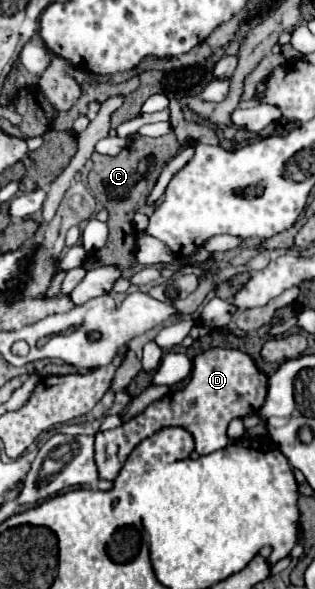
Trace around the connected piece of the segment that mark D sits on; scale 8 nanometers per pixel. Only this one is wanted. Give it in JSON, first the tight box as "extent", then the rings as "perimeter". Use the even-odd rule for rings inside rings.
{"extent":[95,348,267,480],"perimeter":[[[211,348],[193,358],[187,386],[149,404],[145,412],[123,422],[119,428],[95,434],[95,464],[101,480],[115,480],[127,456],[145,438],[167,426],[185,428],[195,440],[195,452],[211,454],[229,444],[227,426],[233,418],[257,414],[267,396],[267,376],[255,366],[249,354],[231,348]]]}

